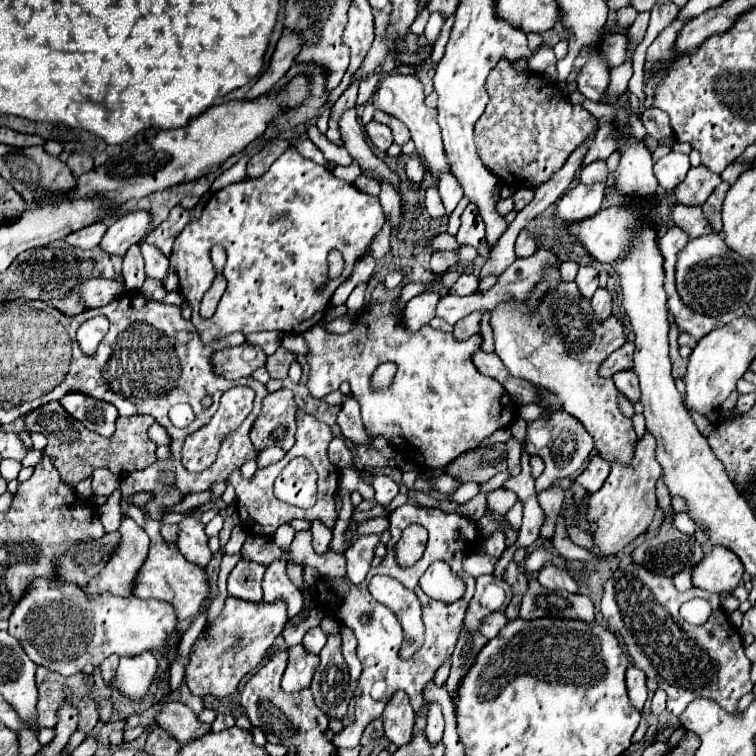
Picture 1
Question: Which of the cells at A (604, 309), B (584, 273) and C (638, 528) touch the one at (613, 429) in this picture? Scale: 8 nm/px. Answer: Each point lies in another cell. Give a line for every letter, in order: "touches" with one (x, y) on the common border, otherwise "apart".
A: touches (594, 315)
B: touches (580, 293)
C: touches (631, 458)

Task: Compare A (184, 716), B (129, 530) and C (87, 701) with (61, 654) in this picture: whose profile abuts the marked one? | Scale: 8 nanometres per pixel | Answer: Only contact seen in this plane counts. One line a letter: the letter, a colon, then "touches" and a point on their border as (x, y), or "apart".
A: apart
B: touches (108, 592)
C: touches (57, 671)

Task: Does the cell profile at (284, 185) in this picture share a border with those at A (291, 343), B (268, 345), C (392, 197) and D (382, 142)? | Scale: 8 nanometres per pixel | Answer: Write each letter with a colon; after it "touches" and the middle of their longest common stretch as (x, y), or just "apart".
A: touches (293, 333)
B: touches (262, 331)
C: touches (381, 205)
D: apart

